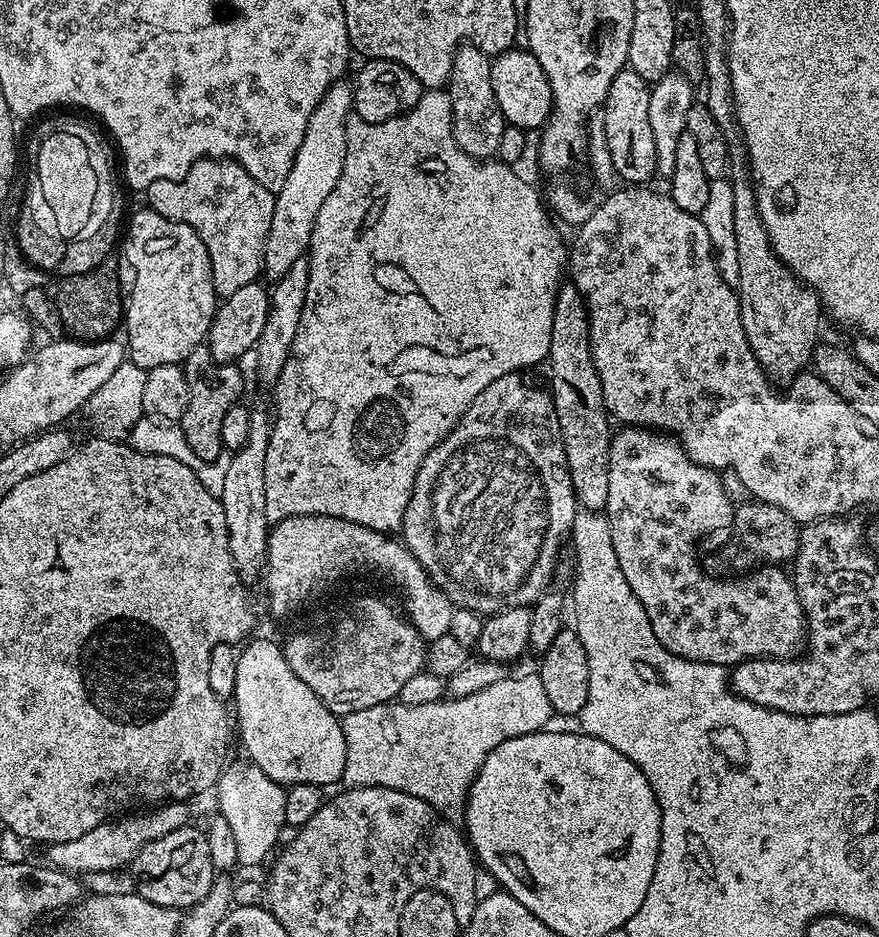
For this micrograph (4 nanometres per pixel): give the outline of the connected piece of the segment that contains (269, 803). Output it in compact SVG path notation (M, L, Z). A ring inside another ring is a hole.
M243 763L237 768L225 767L221 772L218 781L218 793L220 792L218 812L226 818L226 822L234 830L239 863L260 864L273 855L277 847L276 839L279 838L280 831L285 831L286 788L285 785L274 782L269 776L262 774L262 770L258 770L256 764Z

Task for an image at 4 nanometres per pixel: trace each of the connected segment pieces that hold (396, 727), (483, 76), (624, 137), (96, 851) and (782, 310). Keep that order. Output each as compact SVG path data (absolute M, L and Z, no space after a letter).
M509 674L502 678L502 682L486 686L486 690L478 690L478 694L470 694L457 700L443 698L428 705L389 702L370 706L366 710L358 710L351 716L343 717L348 761L342 780L350 788L382 786L414 794L434 806L434 810L438 810L445 820L460 822L464 819L464 807L468 805L468 792L488 755L510 738L545 731L551 725L548 724L551 720L554 720L554 713L550 698L546 698L546 690L542 687L542 678L538 674Z
M465 42L456 49L446 85L452 107L454 142L464 153L476 160L487 160L496 156L498 138L502 138L502 130L506 127L498 98L494 98L492 62L493 57L485 54L478 46Z
M625 68L616 75L614 82L610 82L608 96L602 105L602 119L606 132L606 146L610 150L615 175L628 186L644 186L648 179L656 176L656 155L654 154L654 134L650 130L650 94L652 89L649 81L642 78L642 74L634 74L634 70Z
M165 802L151 810L140 810L135 814L124 814L119 818L107 820L104 824L94 826L94 830L86 830L82 838L74 838L70 842L58 842L47 849L47 863L59 868L62 872L87 874L89 872L112 872L131 865L132 859L154 838L162 838L162 834L170 834L170 830L178 830L189 823L189 805L184 802Z
M733 167L730 172L730 181L733 186L734 194L734 235L738 248L738 282L736 288L740 298L740 317L742 318L742 330L746 334L746 342L750 342L750 350L754 350L754 358L758 358L758 362L762 366L764 375L768 377L769 381L776 386L787 386L809 367L810 361L814 356L814 349L818 343L816 335L820 332L820 312L822 316L822 305L820 303L820 295L815 292L813 288L801 282L797 276L794 275L791 268L787 268L782 261L776 257L775 250L772 249L770 238L766 234L766 226L762 222L762 218L758 214L758 206L756 205L756 191L752 188L752 182L749 173L743 167Z

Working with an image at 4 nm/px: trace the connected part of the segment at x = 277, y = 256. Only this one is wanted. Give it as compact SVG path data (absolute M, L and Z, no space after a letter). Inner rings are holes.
M344 83L332 84L330 90L326 90L322 102L318 102L314 114L310 114L302 146L298 146L298 154L294 154L294 166L290 166L290 174L286 174L282 190L274 194L274 214L270 218L270 230L264 243L262 276L265 281L281 280L294 262L305 257L308 243L314 234L318 210L322 210L322 202L326 202L326 197L330 195L330 190L334 190L342 174L346 158L346 126L353 111L352 84Z

